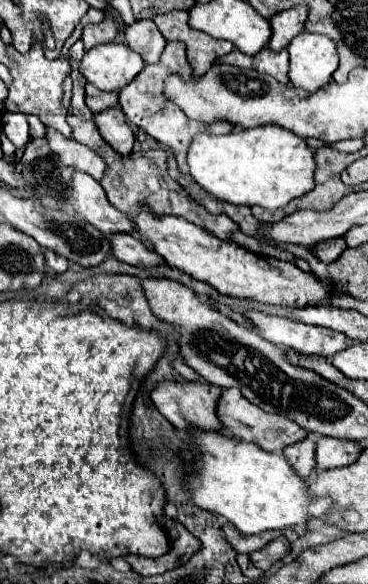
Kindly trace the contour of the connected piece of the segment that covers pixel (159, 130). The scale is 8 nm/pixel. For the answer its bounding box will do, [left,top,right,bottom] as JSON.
[118,41,232,173]

